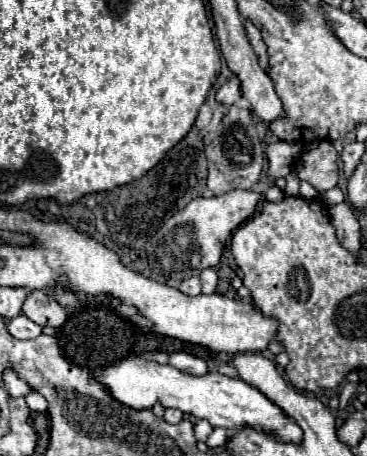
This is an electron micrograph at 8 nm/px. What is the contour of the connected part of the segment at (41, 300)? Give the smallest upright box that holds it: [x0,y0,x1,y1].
[23,291,67,327]

